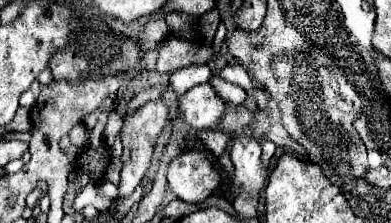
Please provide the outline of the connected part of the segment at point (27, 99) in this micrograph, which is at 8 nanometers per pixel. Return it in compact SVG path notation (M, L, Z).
M34 79L32 85L30 85L30 89L20 95L20 105L22 105L22 107L32 107L32 103L34 103L36 97L38 97L38 91L40 91L40 83L38 83L38 79Z

